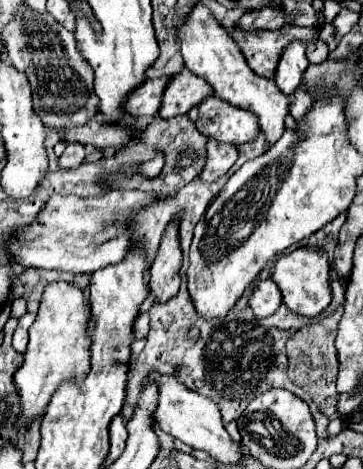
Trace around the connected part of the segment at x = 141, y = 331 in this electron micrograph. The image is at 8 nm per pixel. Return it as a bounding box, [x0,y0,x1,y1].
[134,311,148,339]

